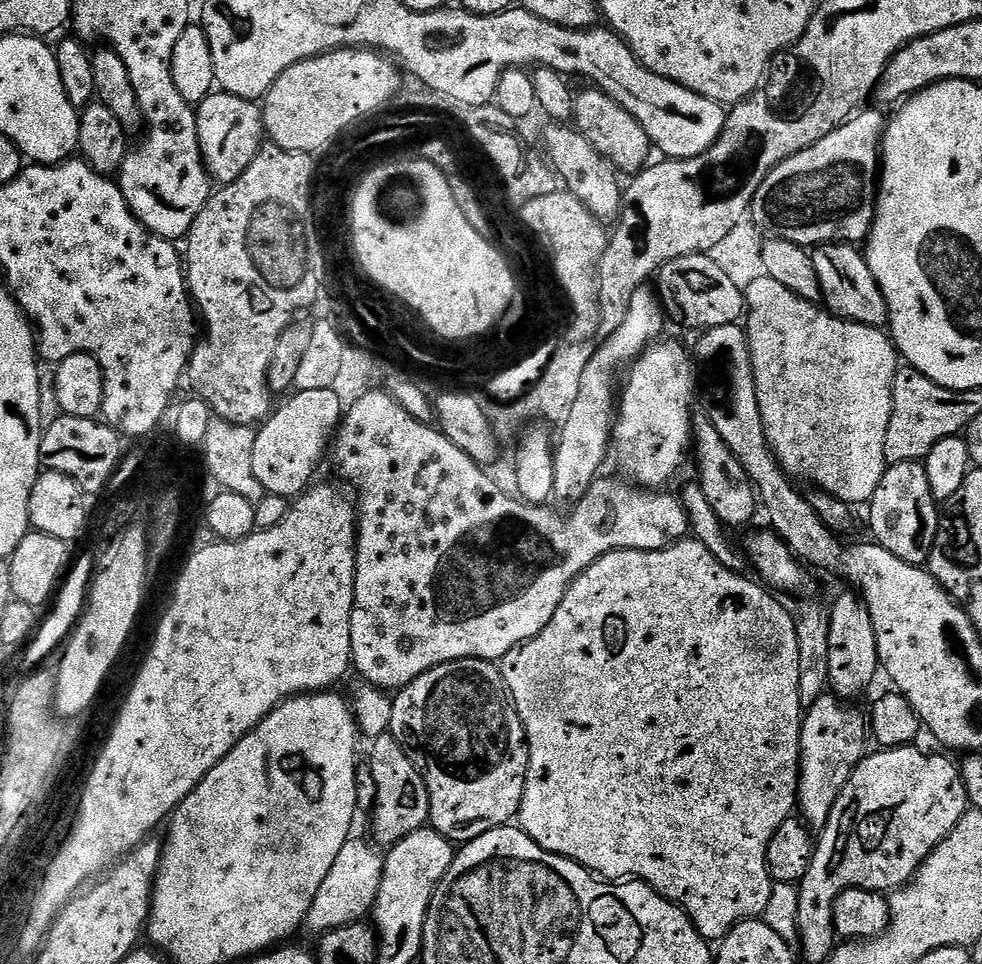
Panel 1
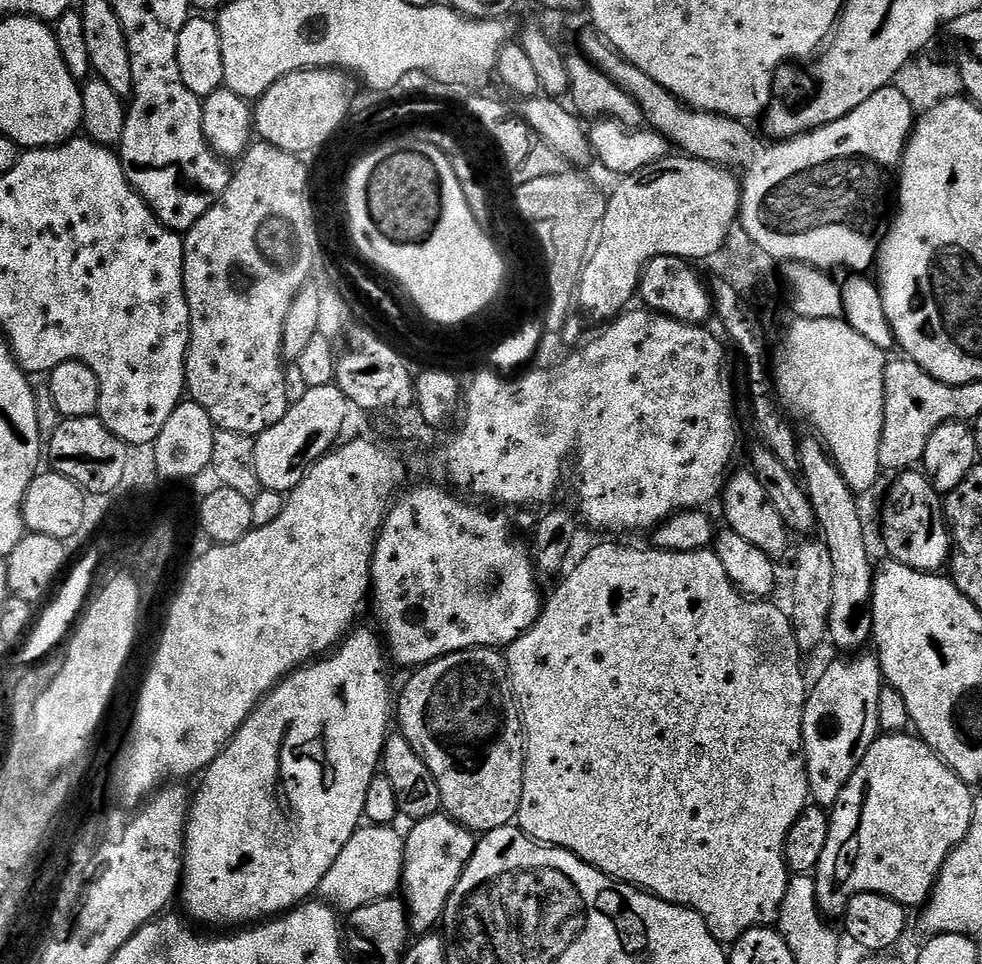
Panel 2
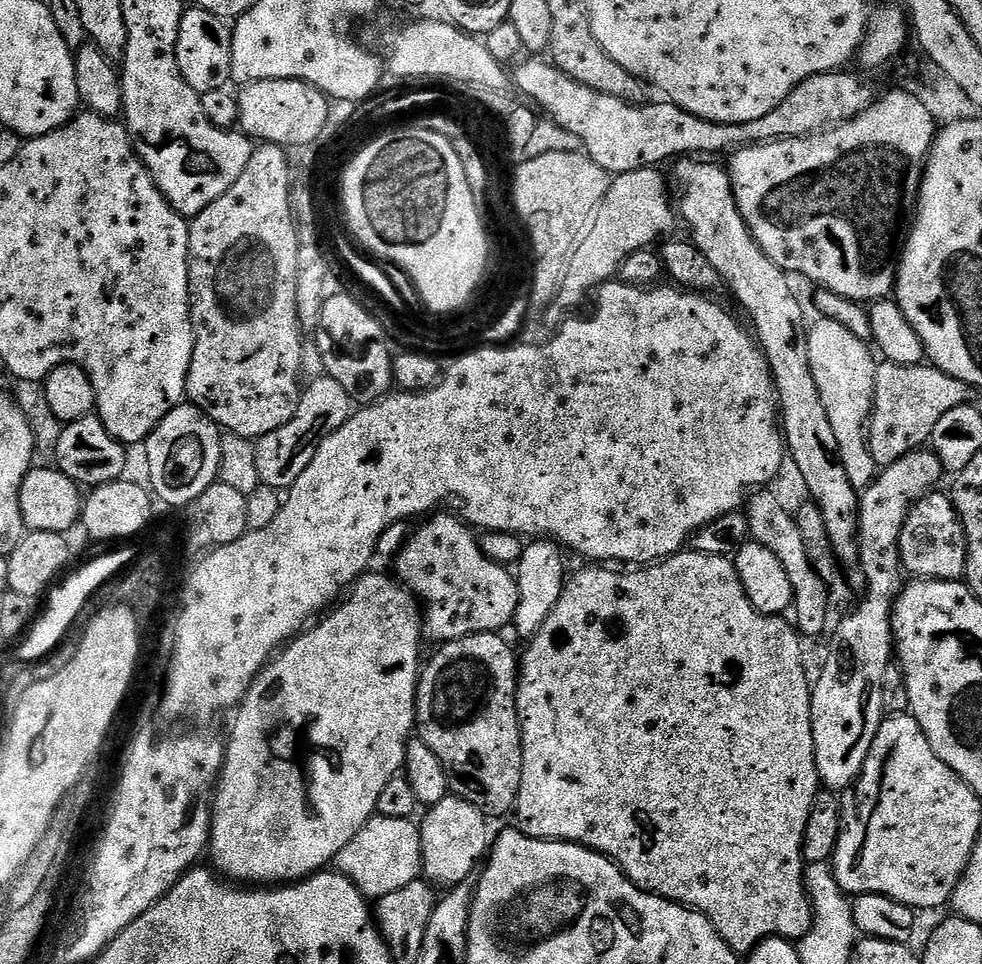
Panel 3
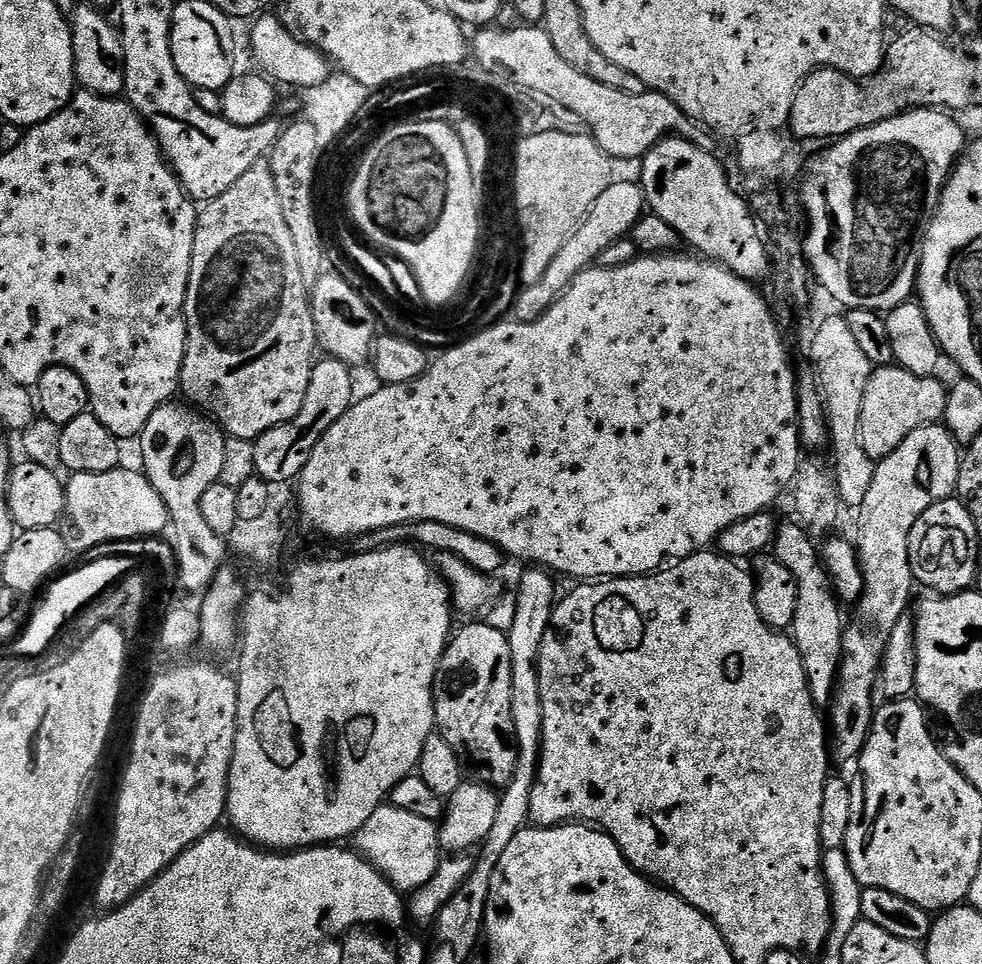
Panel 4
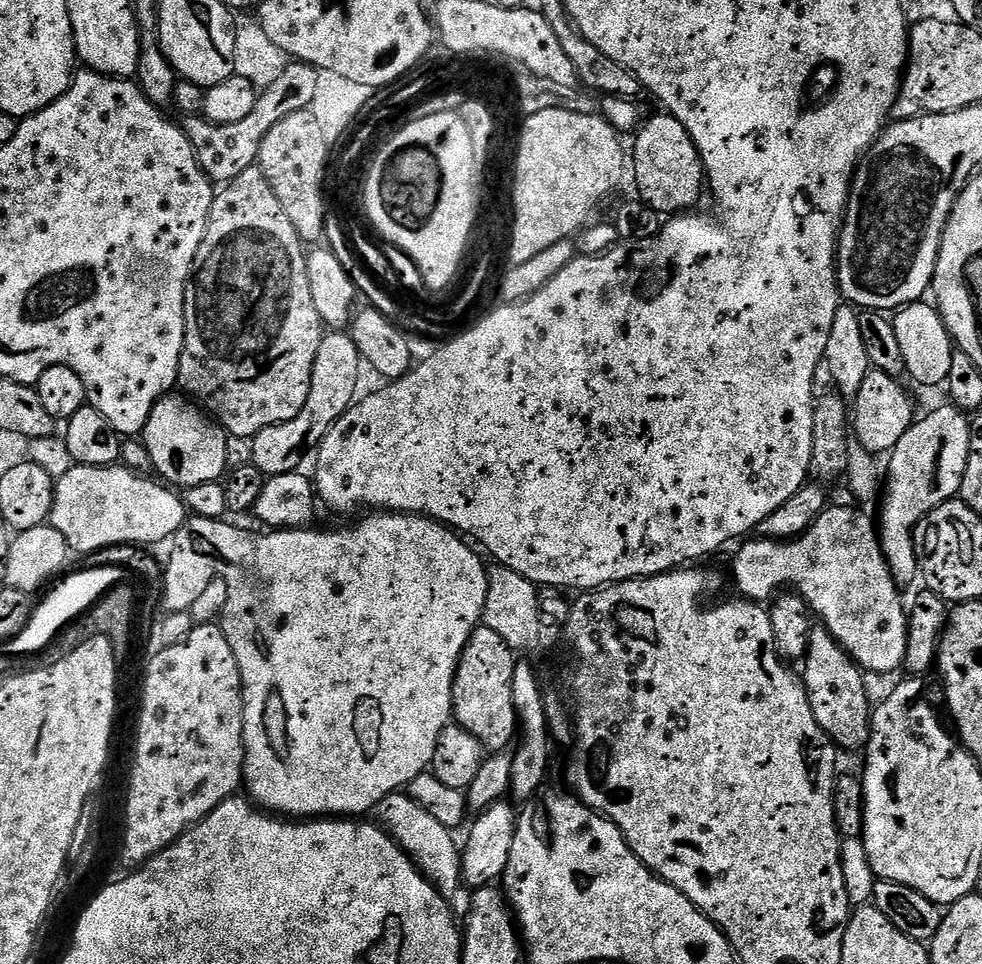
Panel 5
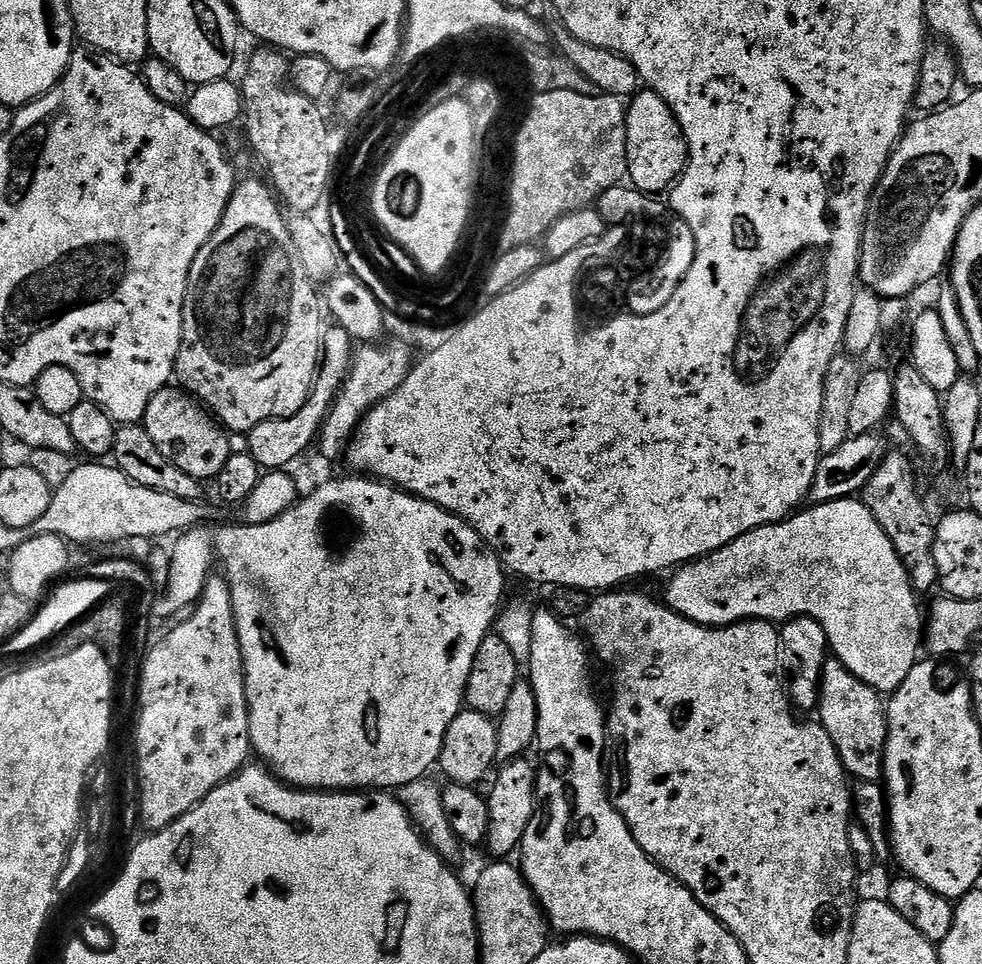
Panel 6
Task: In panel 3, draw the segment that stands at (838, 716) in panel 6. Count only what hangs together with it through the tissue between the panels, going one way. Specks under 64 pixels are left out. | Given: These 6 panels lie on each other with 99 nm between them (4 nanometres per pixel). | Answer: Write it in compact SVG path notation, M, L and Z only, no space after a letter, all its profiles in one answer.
M756 490L749 495L746 501L746 515L748 518L748 531L751 539L758 541L766 550L774 550L775 556L786 566L786 574L790 577L790 586L796 591L794 613L796 612L795 627L801 637L820 636L828 628L828 595L830 590L818 578L810 558L806 554L806 541L802 538L802 530L798 530L793 509L787 508L772 490Z

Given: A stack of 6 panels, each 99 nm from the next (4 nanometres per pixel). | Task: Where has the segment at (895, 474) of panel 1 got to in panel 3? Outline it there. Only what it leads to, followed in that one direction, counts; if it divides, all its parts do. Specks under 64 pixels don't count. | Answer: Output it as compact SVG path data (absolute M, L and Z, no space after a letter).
M933 490L908 512L900 535L900 560L905 573L925 580L960 580L966 570L966 534L947 495Z

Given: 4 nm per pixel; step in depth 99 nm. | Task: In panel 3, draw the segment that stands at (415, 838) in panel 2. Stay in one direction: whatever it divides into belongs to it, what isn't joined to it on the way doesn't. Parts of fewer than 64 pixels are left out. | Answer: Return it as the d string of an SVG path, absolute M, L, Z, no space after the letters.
M455 794L431 805L423 816L424 820L419 821L424 854L423 875L436 886L455 886L469 879L473 875L471 872L481 867L490 852L489 817L478 806Z

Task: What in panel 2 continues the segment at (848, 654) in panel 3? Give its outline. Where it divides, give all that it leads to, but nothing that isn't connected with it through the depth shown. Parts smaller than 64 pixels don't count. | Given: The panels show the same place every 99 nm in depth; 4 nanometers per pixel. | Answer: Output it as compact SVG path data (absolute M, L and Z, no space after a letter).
M864 654L834 661L817 678L816 685L814 683L811 685L808 701L804 707L804 757L808 763L808 790L811 799L825 810L831 809L838 802L846 782L850 782L854 770L858 770L866 750L870 750L877 736L881 735L878 704L886 681L882 675L879 659L875 655L860 655Z

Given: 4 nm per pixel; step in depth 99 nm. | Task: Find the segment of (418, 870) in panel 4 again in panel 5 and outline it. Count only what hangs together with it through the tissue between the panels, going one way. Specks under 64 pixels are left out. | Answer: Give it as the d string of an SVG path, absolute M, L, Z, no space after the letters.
M403 791L390 794L382 798L378 809L379 823L385 832L396 841L396 845L407 854L412 863L420 869L445 898L452 898L464 884L462 862L460 861L461 845L456 844L453 829L442 826L442 822L435 820L427 810L422 810L414 798L410 798Z

